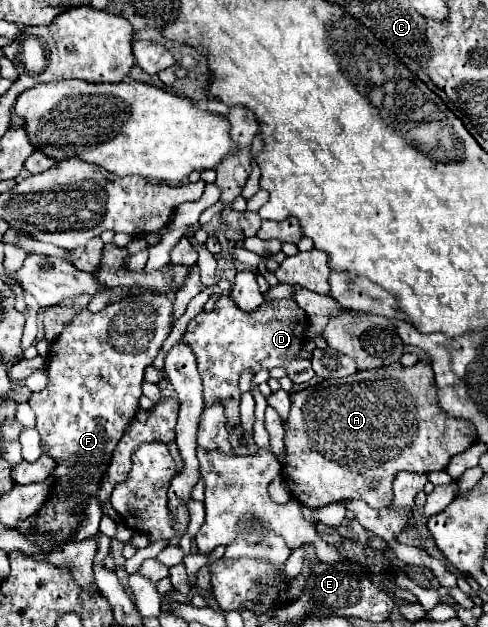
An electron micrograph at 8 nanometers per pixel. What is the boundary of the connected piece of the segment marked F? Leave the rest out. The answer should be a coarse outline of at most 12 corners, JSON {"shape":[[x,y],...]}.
{"shape":[[176,288],[80,310],[30,396],[72,542],[172,330]]}

